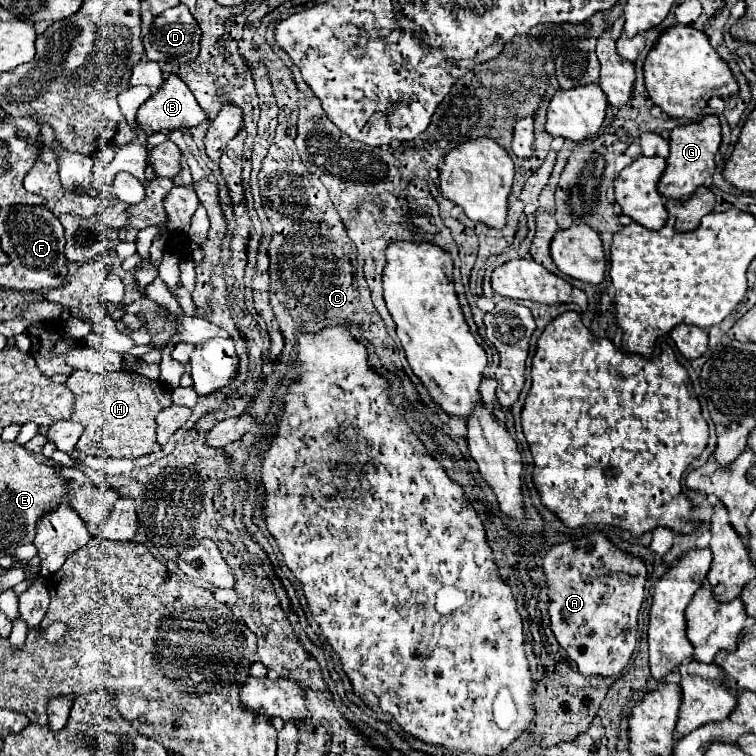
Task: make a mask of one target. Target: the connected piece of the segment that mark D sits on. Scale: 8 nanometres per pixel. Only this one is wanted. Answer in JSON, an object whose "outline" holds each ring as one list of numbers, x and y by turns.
{"outline":[[177,5,155,17,149,35,143,37,145,55,149,61,195,59,199,55,201,29,189,15,187,5]]}

